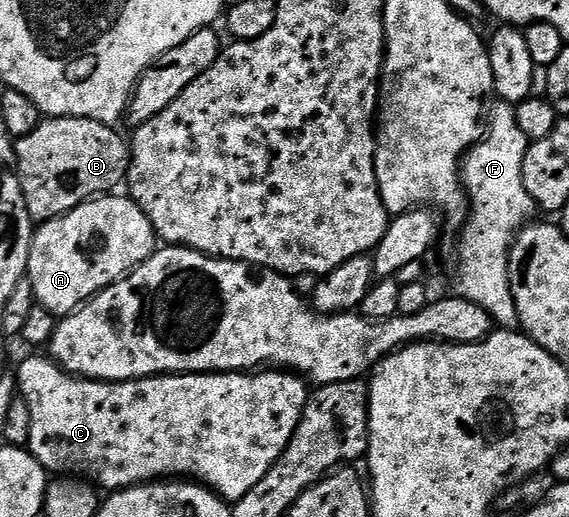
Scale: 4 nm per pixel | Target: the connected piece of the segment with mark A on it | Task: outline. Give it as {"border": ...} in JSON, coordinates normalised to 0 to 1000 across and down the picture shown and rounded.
{"border":[[[178,377],[160,389],[146,389],[120,412],[97,420],[91,427],[76,429],[56,453],[46,542],[56,549],[65,584],[81,592],[100,615],[118,613],[160,574],[167,574],[186,555],[202,551],[213,536],[223,536],[278,480],[278,460],[260,418],[230,381],[204,379],[211,377]]]}

